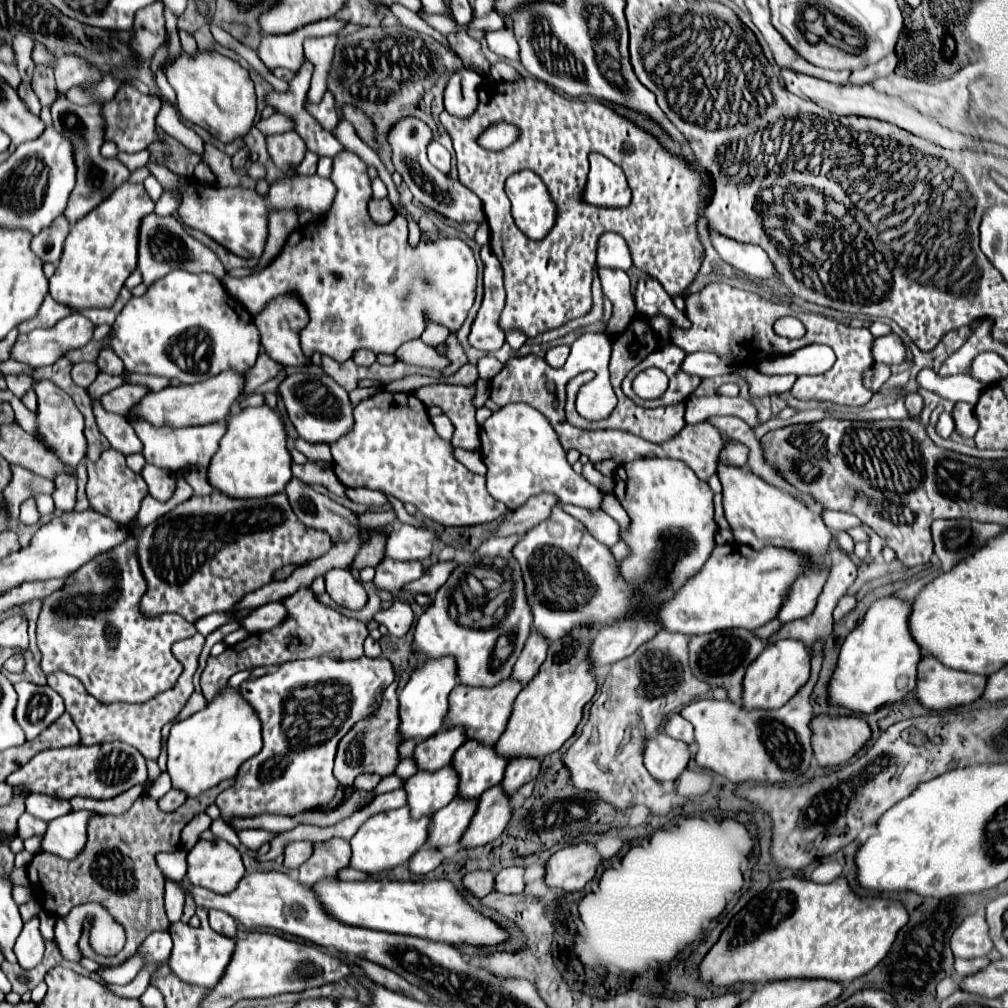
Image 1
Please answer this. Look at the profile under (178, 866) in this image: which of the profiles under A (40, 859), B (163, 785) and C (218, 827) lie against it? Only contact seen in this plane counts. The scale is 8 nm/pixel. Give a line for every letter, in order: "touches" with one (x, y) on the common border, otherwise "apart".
A: touches (158, 865)
B: apart
C: apart

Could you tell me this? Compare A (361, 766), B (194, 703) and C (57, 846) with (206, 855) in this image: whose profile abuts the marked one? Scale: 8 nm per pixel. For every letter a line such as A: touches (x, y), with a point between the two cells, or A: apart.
A: apart
B: apart
C: apart

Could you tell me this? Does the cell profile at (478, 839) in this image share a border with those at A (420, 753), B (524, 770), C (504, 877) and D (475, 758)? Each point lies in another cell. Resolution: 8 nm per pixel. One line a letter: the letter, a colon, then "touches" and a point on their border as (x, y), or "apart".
A: apart
B: touches (506, 792)
C: apart
D: touches (488, 788)

